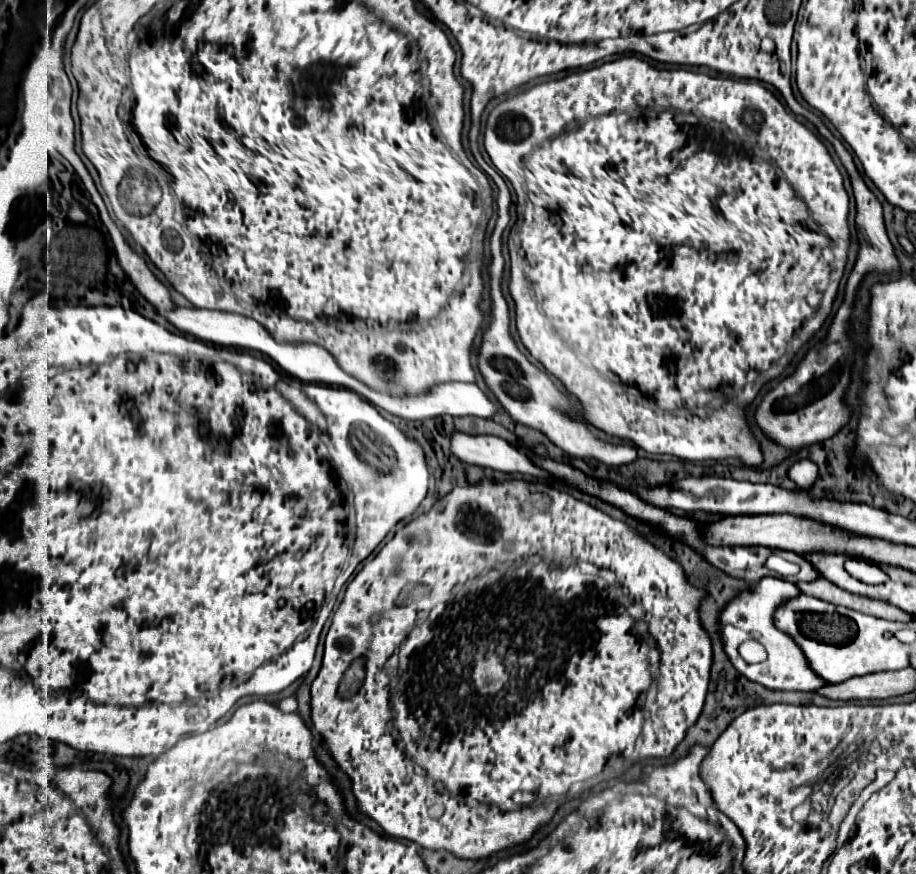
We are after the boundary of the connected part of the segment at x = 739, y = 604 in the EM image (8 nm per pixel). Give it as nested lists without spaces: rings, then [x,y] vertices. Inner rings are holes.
[[[765,576],[763,580],[759,580],[759,584],[751,584],[749,590],[739,592],[739,596],[735,596],[735,600],[729,600],[727,608],[723,608],[723,612],[719,612],[719,632],[721,632],[721,642],[723,642],[723,650],[725,654],[731,658],[731,664],[735,666],[735,670],[739,674],[743,674],[747,680],[757,682],[769,690],[817,690],[821,686],[825,686],[825,682],[811,672],[803,652],[799,650],[799,646],[793,642],[791,636],[783,634],[781,630],[775,628],[773,624],[773,612],[775,608],[783,602],[789,600],[793,596],[799,596],[801,592],[797,590],[795,584],[787,582],[787,580],[779,580],[773,576]],[[745,640],[757,640],[759,644],[765,646],[767,650],[767,660],[759,662],[759,664],[747,664],[741,656],[739,656],[739,644]]]

